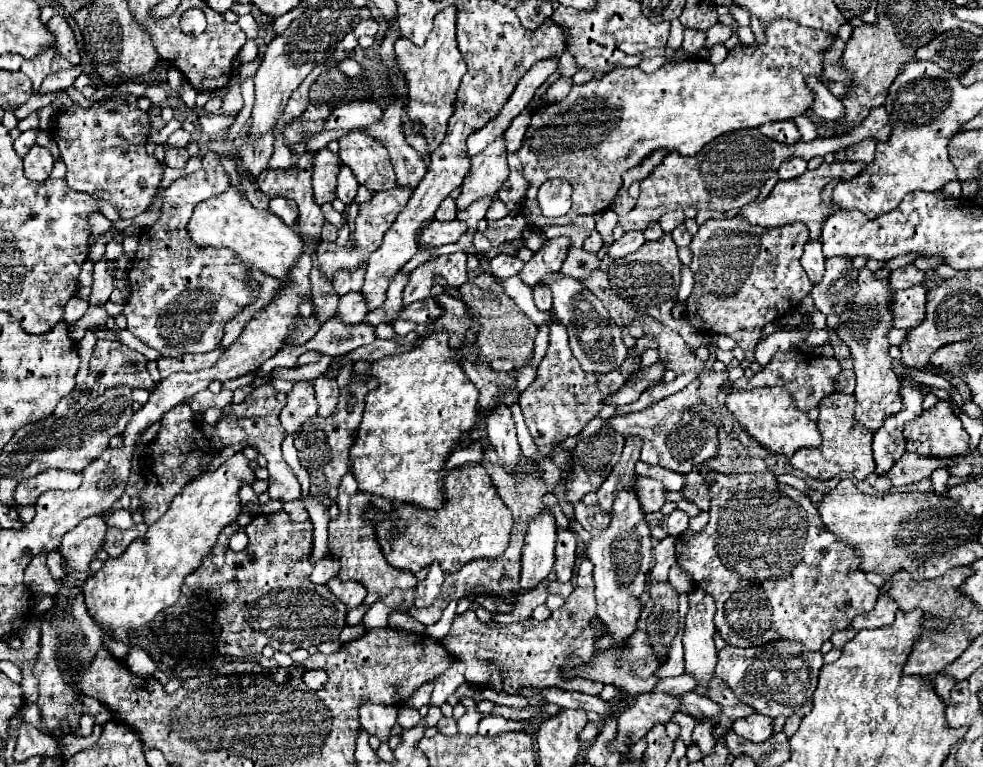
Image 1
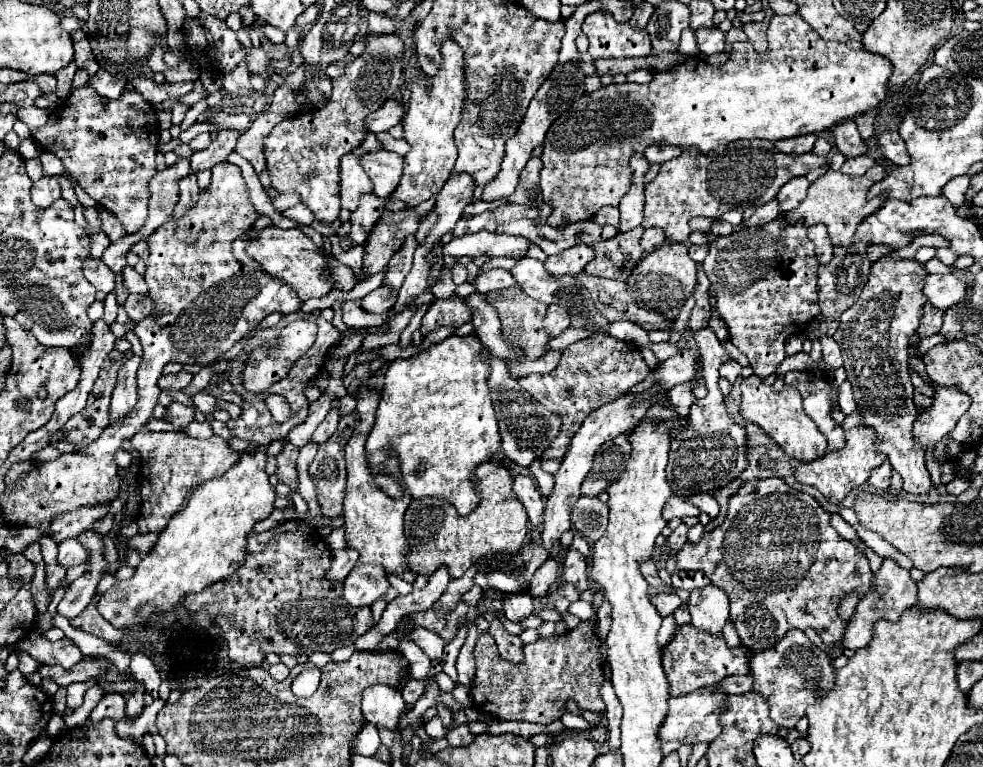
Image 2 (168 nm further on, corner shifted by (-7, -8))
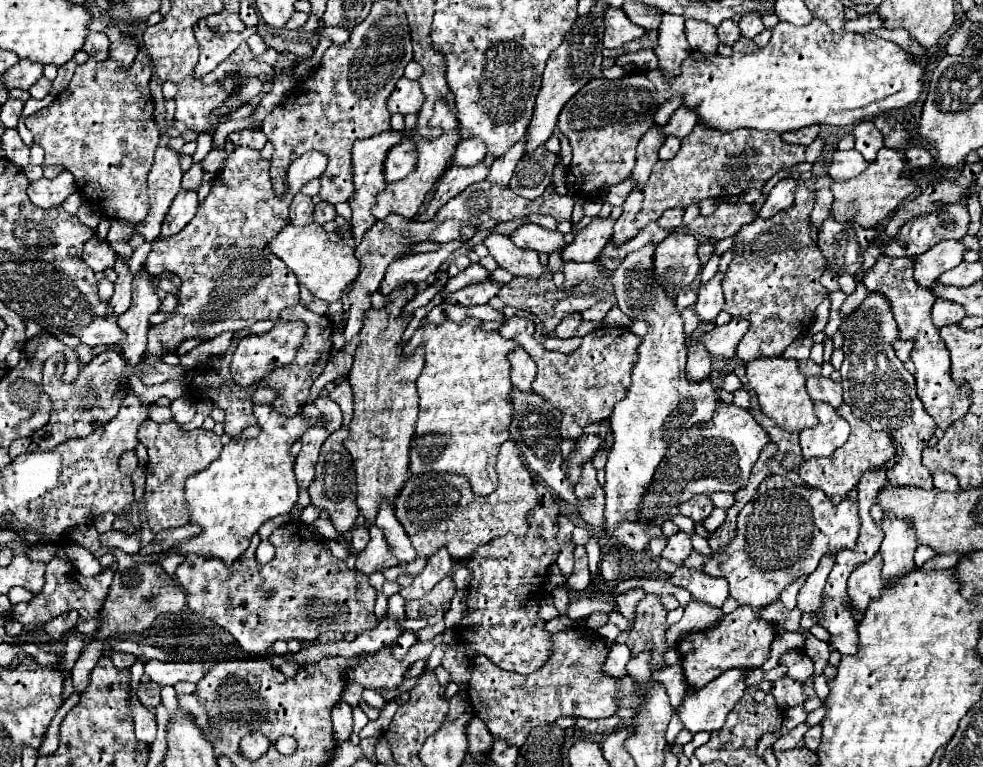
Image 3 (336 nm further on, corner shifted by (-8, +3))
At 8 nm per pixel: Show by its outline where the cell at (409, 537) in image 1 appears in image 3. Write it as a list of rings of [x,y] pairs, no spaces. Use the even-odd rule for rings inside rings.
[[[511,440],[501,446],[497,476],[499,484],[489,496],[475,496],[469,480],[459,474],[425,472],[411,476],[395,500],[395,514],[417,554],[431,556],[445,546],[455,560],[467,560],[477,546],[483,546],[501,534],[511,532],[515,536],[525,536],[529,530],[527,514],[537,504],[537,492],[533,474]]]

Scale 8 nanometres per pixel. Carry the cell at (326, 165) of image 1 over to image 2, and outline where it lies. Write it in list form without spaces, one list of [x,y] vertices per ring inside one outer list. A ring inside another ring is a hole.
[[[348,153],[340,159],[340,203],[344,209],[354,211],[358,195],[370,193],[370,179],[362,171],[358,157]]]

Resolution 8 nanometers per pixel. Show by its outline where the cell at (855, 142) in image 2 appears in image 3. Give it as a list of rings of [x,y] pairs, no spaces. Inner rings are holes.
[[[871,120],[857,124],[853,136],[855,136],[855,148],[863,154],[863,158],[867,162],[875,162],[877,152],[883,148],[883,136],[875,128],[875,124]]]

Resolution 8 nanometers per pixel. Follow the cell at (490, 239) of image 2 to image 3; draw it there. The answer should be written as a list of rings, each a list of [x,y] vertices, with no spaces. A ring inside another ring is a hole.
[[[523,224],[519,226],[513,234],[511,240],[519,248],[529,248],[539,254],[551,254],[551,252],[561,252],[567,244],[563,240],[563,234],[559,230],[545,230],[537,224]]]

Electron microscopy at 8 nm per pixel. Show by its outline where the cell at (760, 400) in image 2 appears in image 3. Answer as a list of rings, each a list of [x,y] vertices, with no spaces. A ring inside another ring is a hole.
[[[761,356],[757,360],[751,360],[747,362],[747,380],[749,380],[749,388],[757,392],[763,412],[771,416],[781,428],[801,432],[803,428],[815,426],[813,400],[805,390],[805,376],[801,374],[797,360],[793,358],[787,360],[783,356],[777,356],[777,358]]]

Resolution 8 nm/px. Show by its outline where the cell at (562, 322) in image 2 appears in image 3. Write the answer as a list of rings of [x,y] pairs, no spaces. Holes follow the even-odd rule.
[[[569,314],[561,320],[561,324],[555,328],[557,338],[573,338],[577,332],[577,326],[581,324],[581,314]]]

